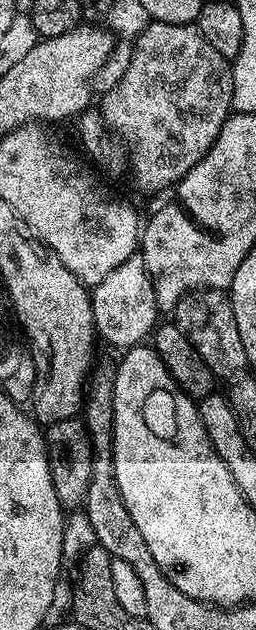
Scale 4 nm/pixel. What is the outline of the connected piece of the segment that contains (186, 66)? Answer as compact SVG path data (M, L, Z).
M160 20L149 23L133 42L134 52L125 76L108 92L102 93L102 115L116 133L120 132L131 143L135 155L135 180L151 192L162 188L174 189L180 180L201 162L203 155L213 146L221 126L232 115L231 64L205 42L194 23L166 24Z

